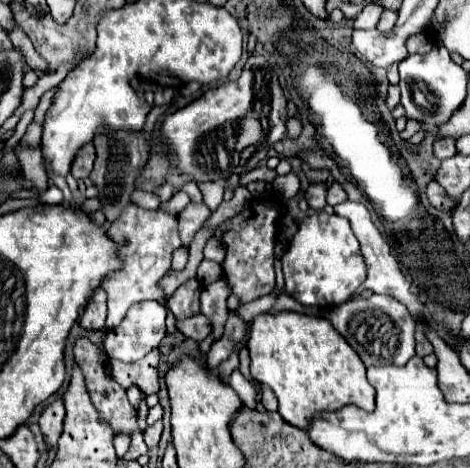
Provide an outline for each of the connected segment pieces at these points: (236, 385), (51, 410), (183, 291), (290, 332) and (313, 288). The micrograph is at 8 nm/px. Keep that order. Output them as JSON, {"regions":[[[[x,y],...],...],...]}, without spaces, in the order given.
{"regions":[[[[233,371],[229,383],[231,383],[231,387],[239,393],[239,397],[241,397],[243,403],[245,403],[245,407],[255,409],[255,395],[257,395],[257,391],[255,391],[255,387],[253,387],[239,371]]],[[[57,399],[49,407],[45,407],[45,411],[39,419],[43,439],[51,449],[57,449],[57,441],[59,441],[61,429],[63,429],[63,419],[65,419],[65,407],[63,407],[61,399]]],[[[197,277],[189,279],[169,297],[169,309],[177,319],[187,319],[199,313],[199,293],[201,281]]],[[[283,311],[279,315],[261,313],[255,317],[251,325],[247,349],[251,355],[251,375],[259,383],[273,389],[275,397],[279,399],[281,417],[293,427],[307,431],[315,415],[337,411],[345,405],[357,405],[359,409],[365,409],[369,413],[375,409],[375,389],[369,385],[365,377],[363,361],[351,349],[351,345],[333,329],[333,325],[329,325],[329,321],[323,317],[311,317],[293,311]]],[[[319,211],[299,225],[299,231],[293,235],[281,263],[285,275],[285,293],[303,305],[341,305],[365,281],[365,261],[359,251],[359,241],[351,231],[349,221],[331,211]]]]}

